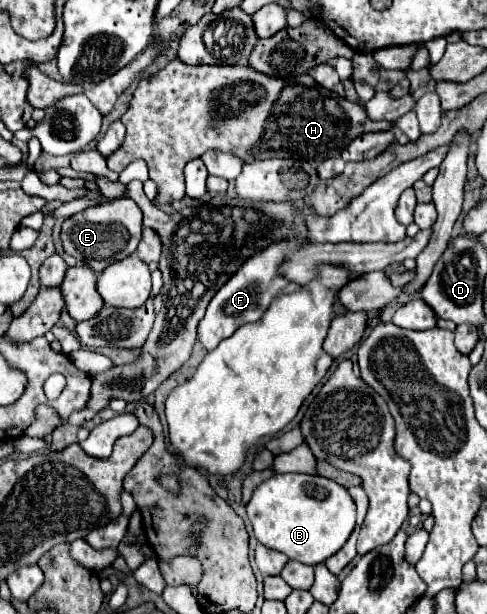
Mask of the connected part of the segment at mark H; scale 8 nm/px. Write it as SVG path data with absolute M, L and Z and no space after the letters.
M172 60L160 72L150 78L142 78L126 114L122 116L126 126L126 138L122 146L108 156L108 168L122 172L132 160L142 158L150 168L150 178L158 184L158 204L168 204L184 198L184 166L200 158L206 150L224 150L240 156L244 162L262 158L302 158L302 160L324 160L340 156L340 152L360 134L394 130L396 124L390 120L370 120L366 108L358 102L350 102L332 90L320 86L312 76L298 76L292 86L284 80L264 76L250 66L188 66L180 60Z

